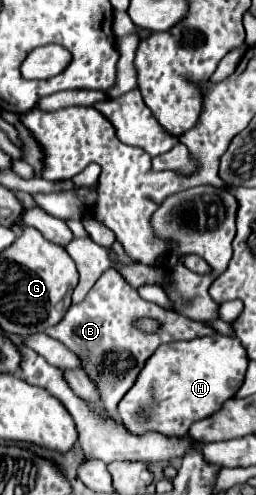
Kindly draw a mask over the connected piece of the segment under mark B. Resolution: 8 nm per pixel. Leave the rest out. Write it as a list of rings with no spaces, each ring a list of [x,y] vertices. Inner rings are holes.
[[[106,270],[106,274],[98,278],[88,296],[80,304],[72,304],[62,322],[46,330],[46,334],[60,340],[82,358],[84,372],[94,380],[98,392],[102,394],[102,410],[106,414],[114,414],[118,402],[130,390],[144,362],[156,352],[158,346],[176,340],[194,340],[200,336],[210,336],[216,334],[216,330],[206,322],[190,320],[186,316],[164,310],[158,304],[140,298],[140,294],[124,280],[124,276],[118,270]],[[142,316],[160,320],[160,332],[148,334],[134,328],[132,322]]]

